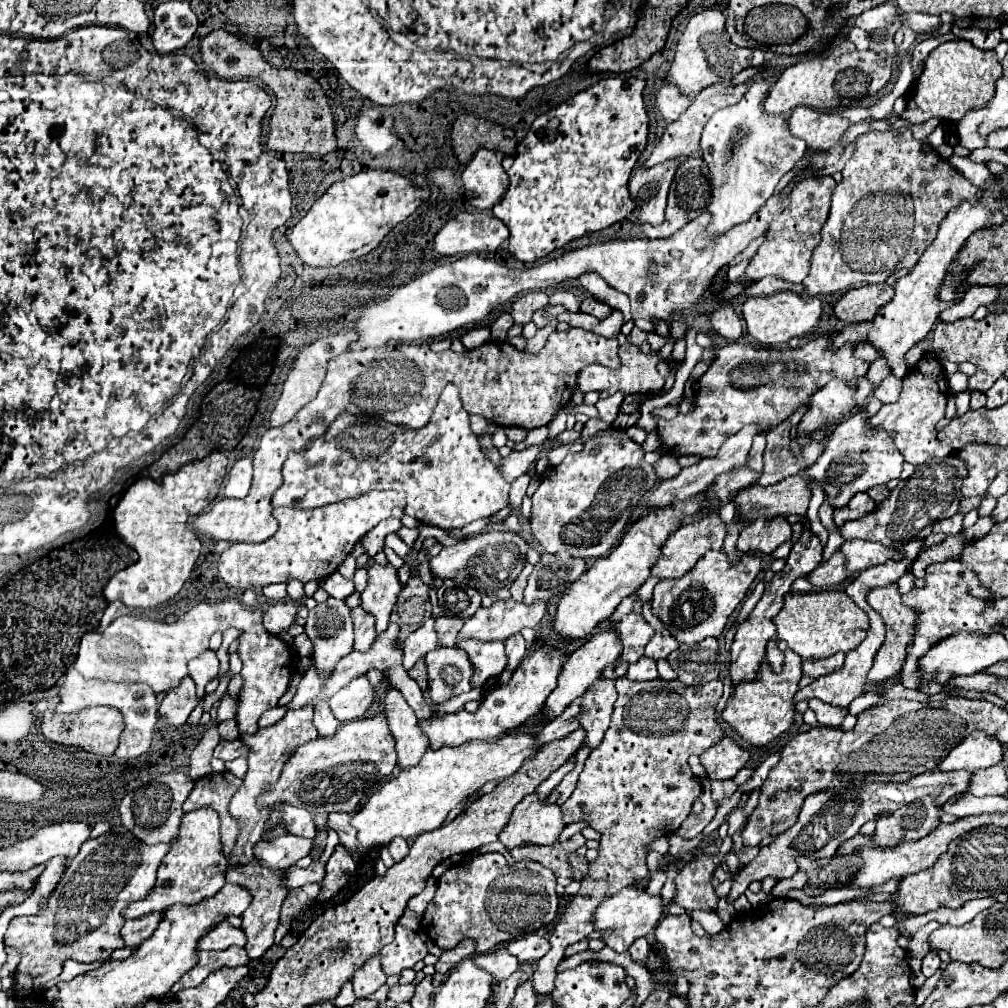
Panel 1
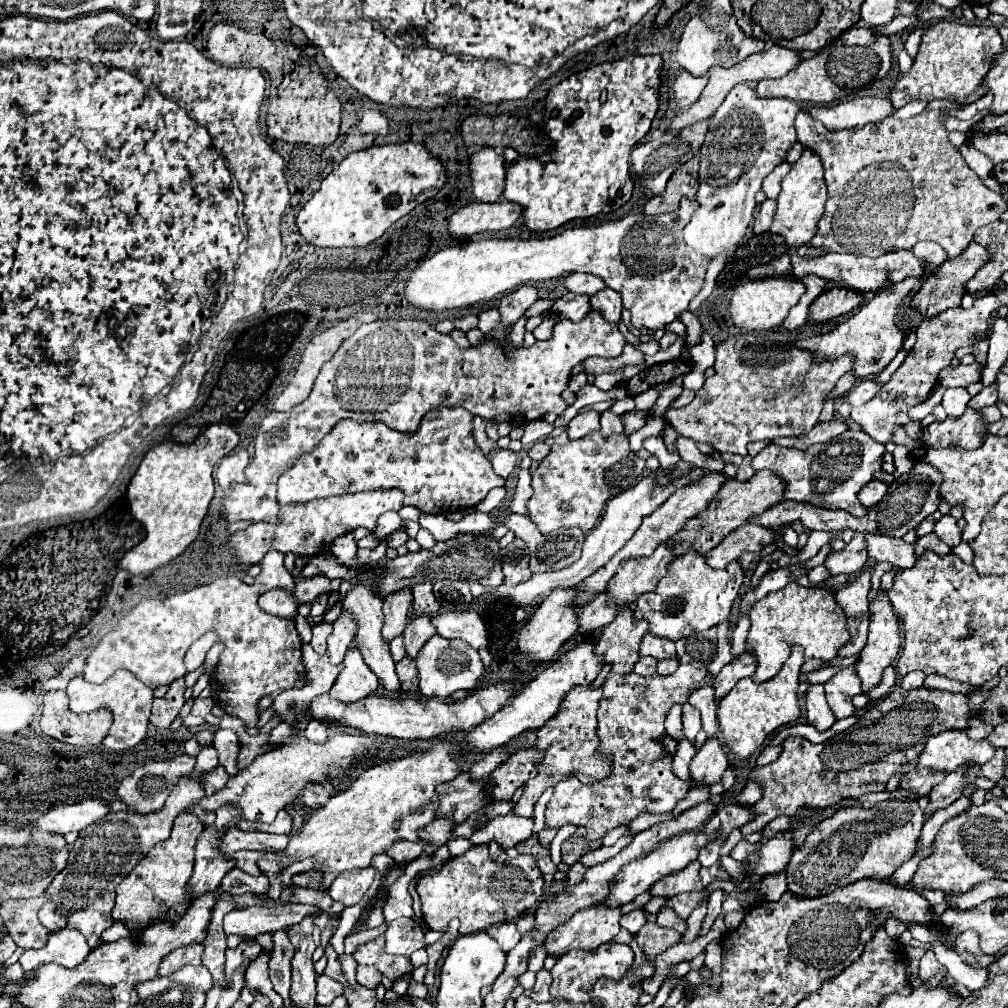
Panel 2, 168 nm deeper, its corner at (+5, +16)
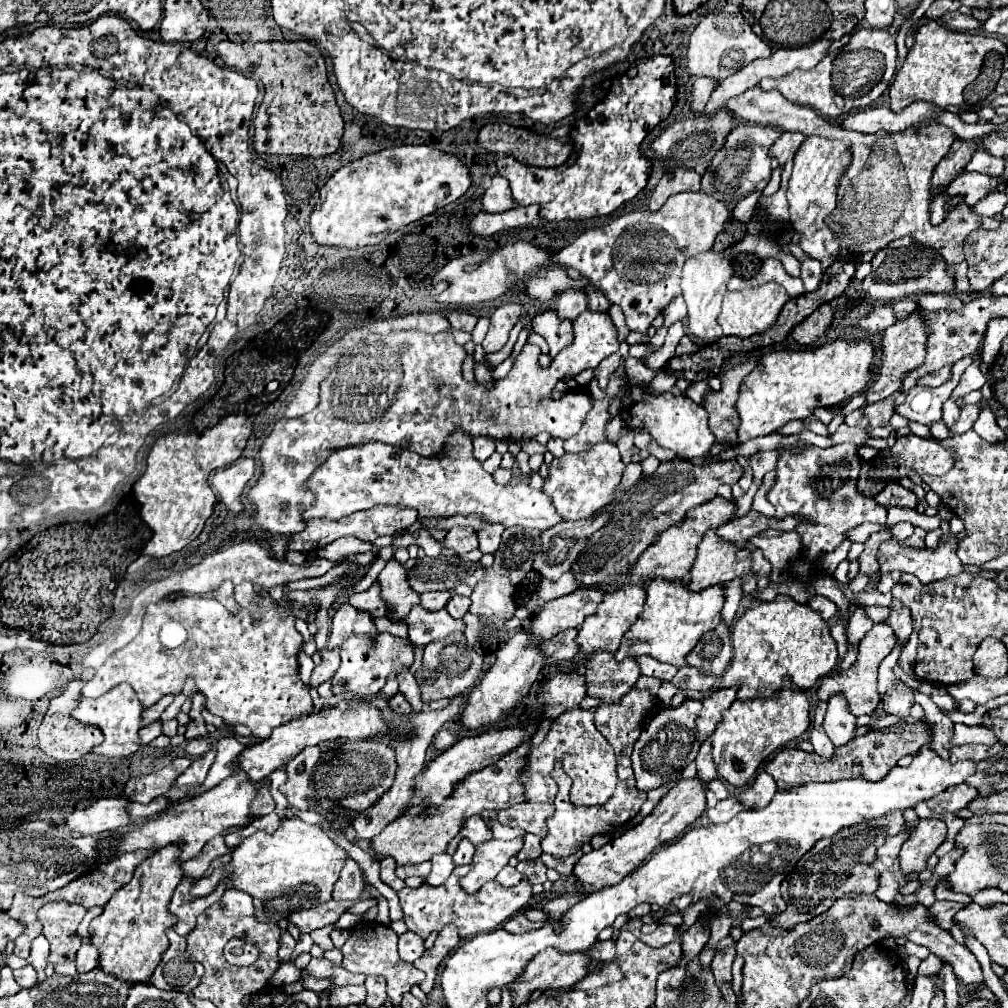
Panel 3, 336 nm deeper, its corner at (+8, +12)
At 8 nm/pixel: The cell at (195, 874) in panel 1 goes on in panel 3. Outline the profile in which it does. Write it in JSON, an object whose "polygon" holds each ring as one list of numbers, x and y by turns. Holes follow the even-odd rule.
{"polygon":[[168,844,168,848,156,850,136,866,132,880,124,888,120,888,104,906,104,912,96,920,92,920,90,940,100,950,98,964,104,968,104,972,134,984,150,980,150,974,168,948,166,930,172,928,172,922,176,922,176,918,170,916,168,904,178,882,184,878,178,856,180,844]]}

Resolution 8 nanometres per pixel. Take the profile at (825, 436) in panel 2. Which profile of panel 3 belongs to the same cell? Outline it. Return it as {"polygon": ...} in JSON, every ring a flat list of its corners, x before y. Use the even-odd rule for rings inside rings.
{"polygon":[[842,423,835,434,831,435,829,438,832,440,833,444,852,442,852,444,860,446,866,436,868,436,868,434,866,434,862,428,858,426,850,427,846,423]]}

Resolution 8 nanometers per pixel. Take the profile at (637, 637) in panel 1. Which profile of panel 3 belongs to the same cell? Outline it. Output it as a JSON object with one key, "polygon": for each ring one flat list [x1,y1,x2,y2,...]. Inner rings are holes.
{"polygon":[[596,652,586,664,586,688,588,696,596,696,602,702,616,702,638,680,640,668,636,660,616,660,610,652]]}

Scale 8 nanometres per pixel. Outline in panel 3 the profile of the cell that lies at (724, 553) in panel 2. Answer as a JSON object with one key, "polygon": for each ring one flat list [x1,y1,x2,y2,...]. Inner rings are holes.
{"polygon":[[706,532,704,540,700,542,696,562,690,574,690,588,700,590,712,584,724,584,734,576,746,576,752,566,752,556,744,560,736,560,736,552,742,546,734,542,720,540,716,532]]}

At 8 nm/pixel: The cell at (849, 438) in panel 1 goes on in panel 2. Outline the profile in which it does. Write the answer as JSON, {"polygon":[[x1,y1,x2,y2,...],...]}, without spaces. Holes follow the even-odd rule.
{"polygon":[[845,432,841,436,843,440,835,440,831,444,815,444,805,450,799,448,785,448,777,444,767,444,753,460,751,468,755,472,759,470,771,470,777,474,783,484,783,500,795,500,795,502,807,502,819,508,829,510,845,510,853,516,865,516,869,508,865,508,857,494,865,484,873,480,873,474,881,470,881,456,885,452,885,446,871,440,865,432]]}

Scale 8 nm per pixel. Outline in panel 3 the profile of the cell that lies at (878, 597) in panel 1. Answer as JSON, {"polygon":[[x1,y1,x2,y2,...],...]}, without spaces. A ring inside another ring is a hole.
{"polygon":[[874,624,872,630,862,638,860,642,860,648,858,648,858,660,846,670,846,672,836,672,836,674,828,674,826,678,822,678,820,682,820,688,818,688,818,698,820,700,828,700,830,694,844,694,848,698,848,704,850,704,850,712,860,716,860,714,872,714,880,702,880,696,878,696,878,666,880,666,880,660,884,660,892,648,896,644,896,636,894,636,894,630,888,626,888,624]]}

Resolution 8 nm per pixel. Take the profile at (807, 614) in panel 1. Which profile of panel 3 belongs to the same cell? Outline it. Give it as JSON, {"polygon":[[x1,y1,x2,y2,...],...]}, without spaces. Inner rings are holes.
{"polygon":[[782,594,744,612,732,630,732,646,732,664,718,686,738,686,738,700,774,696,786,674,796,682,796,690,806,690,814,686,818,678,826,676,838,660,836,640,832,638,830,626,820,612]]}

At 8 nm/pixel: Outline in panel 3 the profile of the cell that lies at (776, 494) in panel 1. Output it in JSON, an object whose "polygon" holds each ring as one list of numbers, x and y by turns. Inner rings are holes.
{"polygon":[[722,496,712,498,708,504,700,504,700,508,692,508,692,512,688,512,688,516,680,524,674,524,672,528,666,528,664,532,660,532,656,542,650,544,640,554,640,558,636,560,636,566,632,568,632,582,636,584,642,580,654,580,658,576,666,580,682,580,684,576,688,576,692,568,692,560,696,560,696,548,704,538,704,534,708,530,720,528,720,524,726,524,726,520,732,520,734,512,736,512,736,500,734,498,726,500]]}

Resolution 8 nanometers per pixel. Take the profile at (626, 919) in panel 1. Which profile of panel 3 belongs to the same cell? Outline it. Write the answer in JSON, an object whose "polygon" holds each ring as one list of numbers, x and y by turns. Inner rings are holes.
{"polygon":[[546,948,540,956,534,956,522,974,522,980,514,986,514,1006,526,1004,534,990,572,988,572,984,588,974,586,970,592,964,590,950,592,948,588,948,588,952,564,954,556,952,556,948]]}

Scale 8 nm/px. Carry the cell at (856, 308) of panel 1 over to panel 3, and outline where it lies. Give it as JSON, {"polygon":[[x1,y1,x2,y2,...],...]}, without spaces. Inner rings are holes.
{"polygon":[[826,302,818,310,814,310,810,316,806,316,800,324,794,326,792,338,798,344,810,344,826,332,826,328,832,324,832,318,834,318,834,308,830,302]]}

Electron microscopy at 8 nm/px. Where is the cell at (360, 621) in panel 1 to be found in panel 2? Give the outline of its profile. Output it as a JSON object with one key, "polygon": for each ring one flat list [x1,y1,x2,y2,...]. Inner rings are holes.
{"polygon":[[341,612,339,620,333,622,333,632,327,640,327,656,331,664,343,662,343,656,353,640,353,634,355,634,355,620,351,620,347,612]]}

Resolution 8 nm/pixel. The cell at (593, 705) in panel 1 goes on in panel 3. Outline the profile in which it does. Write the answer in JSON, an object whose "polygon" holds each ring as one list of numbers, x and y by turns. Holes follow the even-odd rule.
{"polygon":[[572,708,564,714,560,714,544,742,536,748,532,748,528,762,526,762,526,772,522,774,522,780,526,778,526,800,524,804,516,804,505,810,485,810,482,812,484,822,488,824,488,818,498,816,498,820,506,826,518,826,524,832,532,832,538,836,546,834,546,818,552,816,554,812,554,796,558,792,556,782,552,778,552,770,556,764,562,764,562,770,572,778,574,788,570,790,570,802,572,804,582,804,582,806,592,806,592,804,604,804,616,786,616,758,612,752,612,746,604,740,604,736,596,730,594,726,594,714,596,710,582,710,582,708]]}

